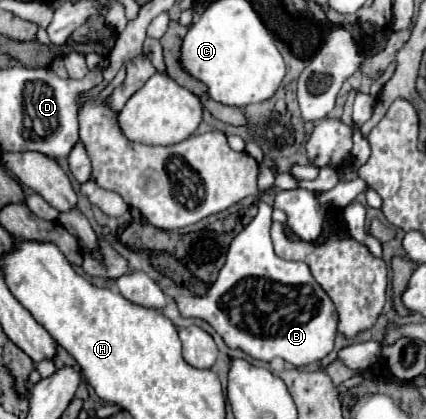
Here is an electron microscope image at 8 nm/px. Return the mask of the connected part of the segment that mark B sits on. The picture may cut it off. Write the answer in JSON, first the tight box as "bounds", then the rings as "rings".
{"bounds":[157,201,337,367],"rings":[[[261,201],[259,203],[259,213],[255,219],[231,241],[229,253],[227,253],[227,263],[223,265],[217,281],[213,287],[207,291],[203,297],[189,297],[181,295],[177,285],[165,277],[157,277],[157,283],[163,287],[165,295],[173,297],[179,305],[179,311],[183,317],[199,317],[207,321],[231,349],[241,349],[253,359],[259,361],[271,361],[275,357],[283,357],[285,361],[293,363],[295,367],[303,367],[315,361],[321,361],[333,351],[335,335],[337,335],[337,309],[329,295],[321,289],[321,285],[313,279],[309,267],[301,261],[285,261],[275,255],[273,243],[271,243],[271,207]]]}

